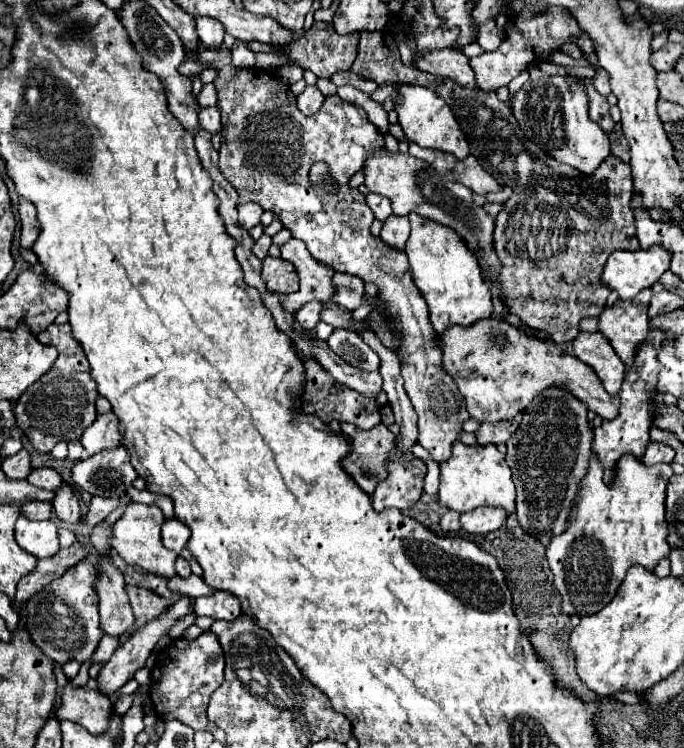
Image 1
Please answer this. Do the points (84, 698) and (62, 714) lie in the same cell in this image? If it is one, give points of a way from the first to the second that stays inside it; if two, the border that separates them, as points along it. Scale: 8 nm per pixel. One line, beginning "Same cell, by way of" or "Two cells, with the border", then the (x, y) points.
Same cell, by way of (74, 702)

